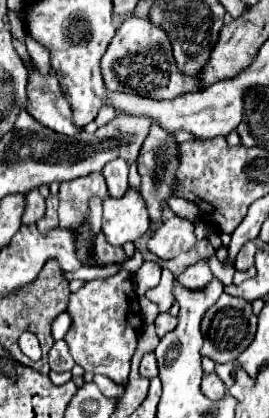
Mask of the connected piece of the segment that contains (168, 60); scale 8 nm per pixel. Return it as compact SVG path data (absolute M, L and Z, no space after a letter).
M128 16L120 28L116 30L114 40L110 42L108 50L104 52L100 60L102 76L108 86L108 90L116 92L130 92L140 94L148 98L176 98L186 92L200 90L200 82L194 78L178 72L176 62L172 58L172 46L168 36L162 28L156 28L150 24L148 18Z

